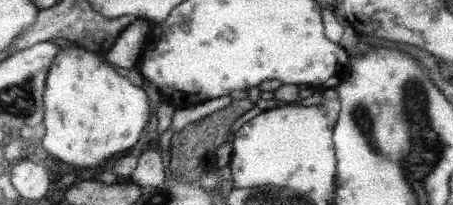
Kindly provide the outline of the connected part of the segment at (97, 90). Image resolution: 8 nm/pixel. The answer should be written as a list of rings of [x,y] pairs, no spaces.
[[[76,44],[73,48],[61,48],[61,52],[54,56],[44,85],[45,113],[42,123],[45,125],[45,135],[42,146],[52,158],[80,170],[96,170],[106,160],[132,148],[150,120],[148,96],[144,90],[120,76],[104,56],[102,58],[96,52],[83,50]]]

